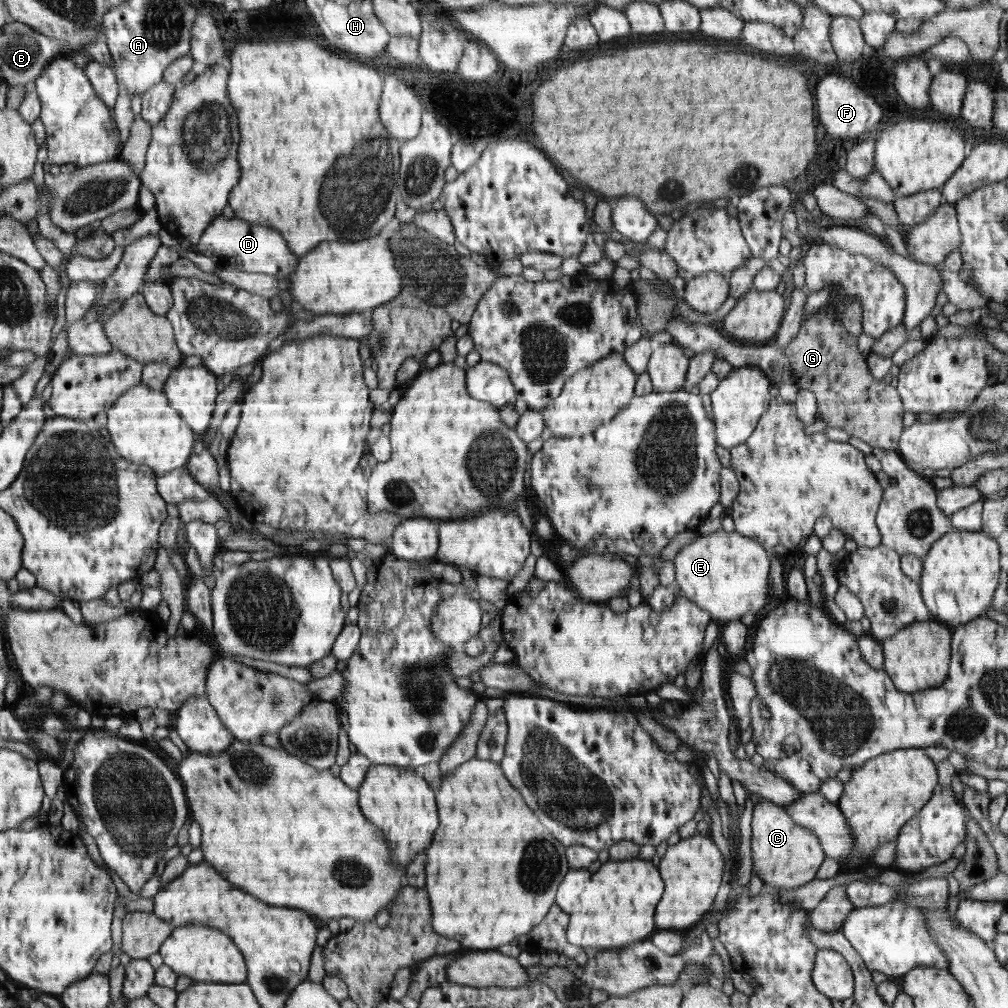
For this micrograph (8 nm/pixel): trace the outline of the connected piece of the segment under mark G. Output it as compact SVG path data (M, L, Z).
M816 311L806 316L798 334L791 341L783 350L790 363L791 381L794 381L798 389L814 393L817 400L816 412L827 426L842 428L849 435L864 440L872 447L896 451L904 428L902 417L905 408L896 386L888 385L884 380L872 376L867 357L858 351L858 337L851 335L841 321L832 318L832 315Z

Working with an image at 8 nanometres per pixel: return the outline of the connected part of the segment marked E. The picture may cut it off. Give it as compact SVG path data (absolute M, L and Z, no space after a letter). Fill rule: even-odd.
M721 529L709 536L699 534L696 540L692 544L686 544L673 560L676 571L675 586L687 600L706 610L715 620L734 621L748 612L756 615L772 600L769 593L770 554L755 539L741 536L738 532L725 532Z

